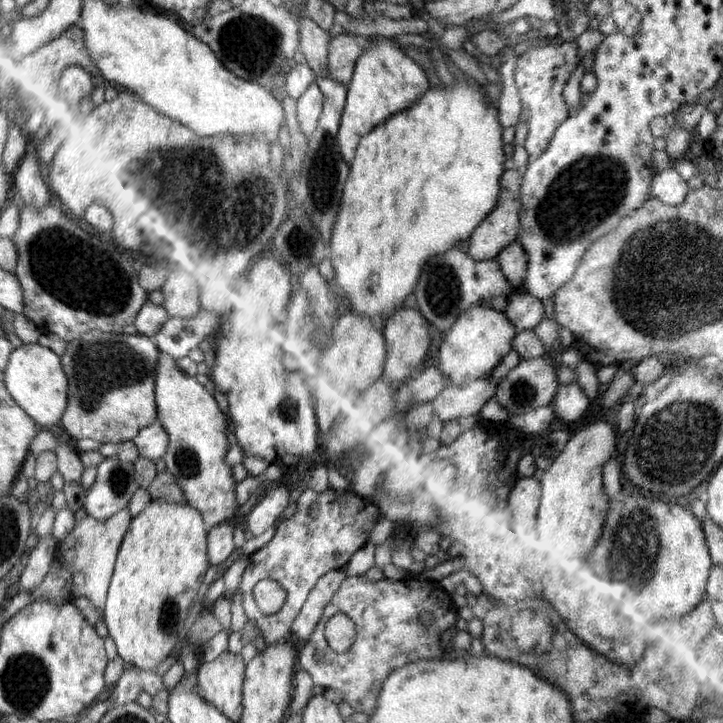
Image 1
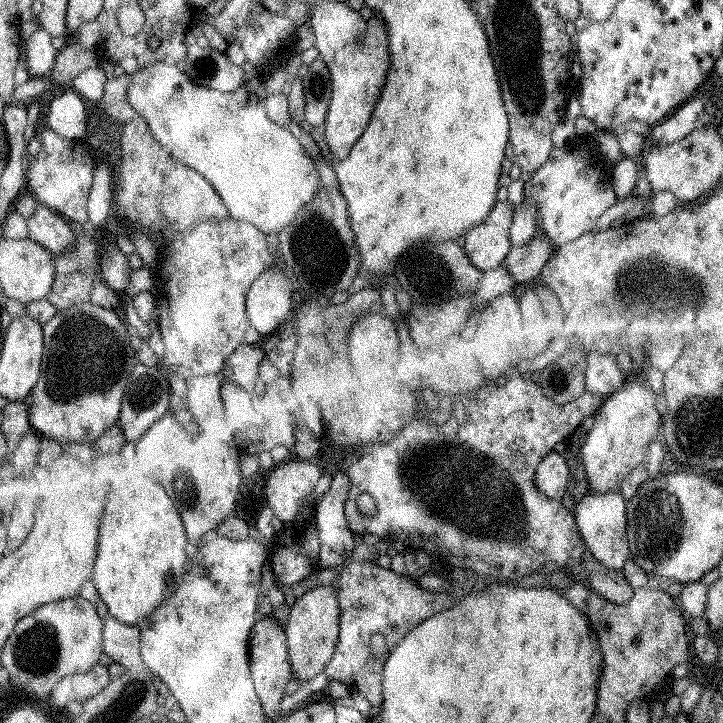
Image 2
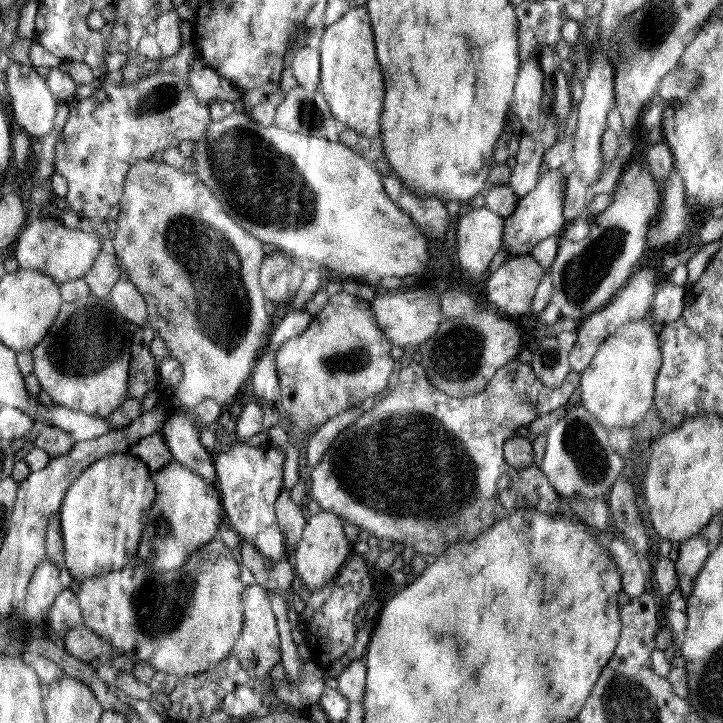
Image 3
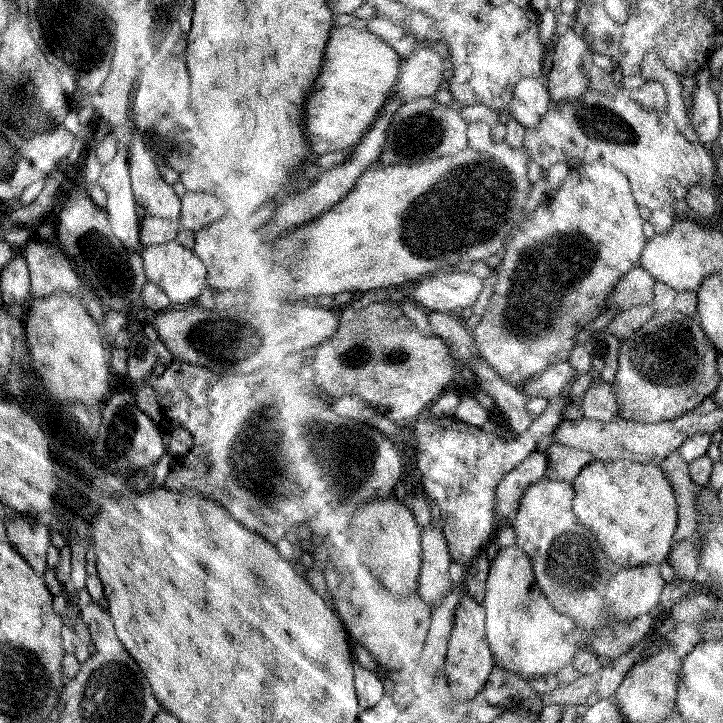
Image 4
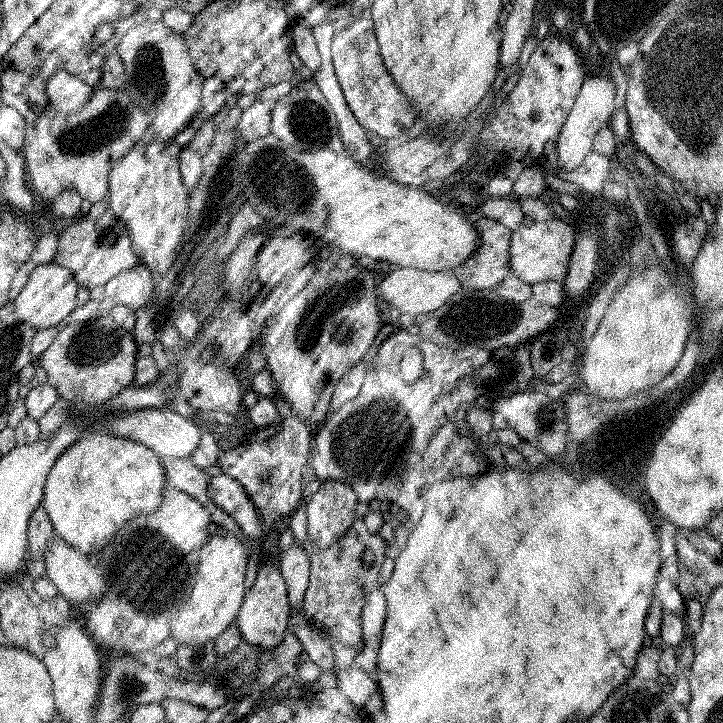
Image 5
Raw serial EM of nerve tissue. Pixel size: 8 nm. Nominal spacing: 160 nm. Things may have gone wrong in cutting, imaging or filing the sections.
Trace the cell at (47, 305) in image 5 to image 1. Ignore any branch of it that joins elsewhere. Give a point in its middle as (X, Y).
(36, 381)

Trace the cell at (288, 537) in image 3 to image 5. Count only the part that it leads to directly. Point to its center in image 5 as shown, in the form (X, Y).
(294, 560)

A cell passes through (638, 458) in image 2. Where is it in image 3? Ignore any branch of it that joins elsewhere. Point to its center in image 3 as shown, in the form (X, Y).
(617, 389)

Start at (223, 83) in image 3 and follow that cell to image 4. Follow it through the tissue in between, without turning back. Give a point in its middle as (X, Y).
(530, 98)

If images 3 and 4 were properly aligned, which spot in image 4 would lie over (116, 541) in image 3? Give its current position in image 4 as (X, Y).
(611, 548)

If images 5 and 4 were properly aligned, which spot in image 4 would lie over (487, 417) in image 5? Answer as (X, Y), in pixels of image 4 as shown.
(179, 429)

